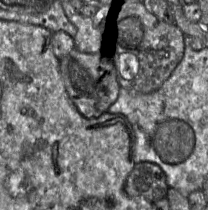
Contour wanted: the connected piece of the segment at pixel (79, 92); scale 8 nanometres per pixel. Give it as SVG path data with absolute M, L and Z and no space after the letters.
M73 48L59 59L59 69L70 100L85 118L97 118L108 112L121 93L118 71L113 60L103 48L91 52Z

